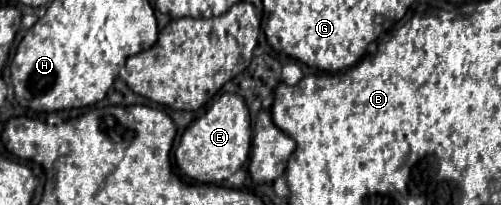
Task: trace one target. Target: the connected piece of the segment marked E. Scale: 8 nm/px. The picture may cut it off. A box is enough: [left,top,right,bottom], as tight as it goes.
[174,93,252,183]

